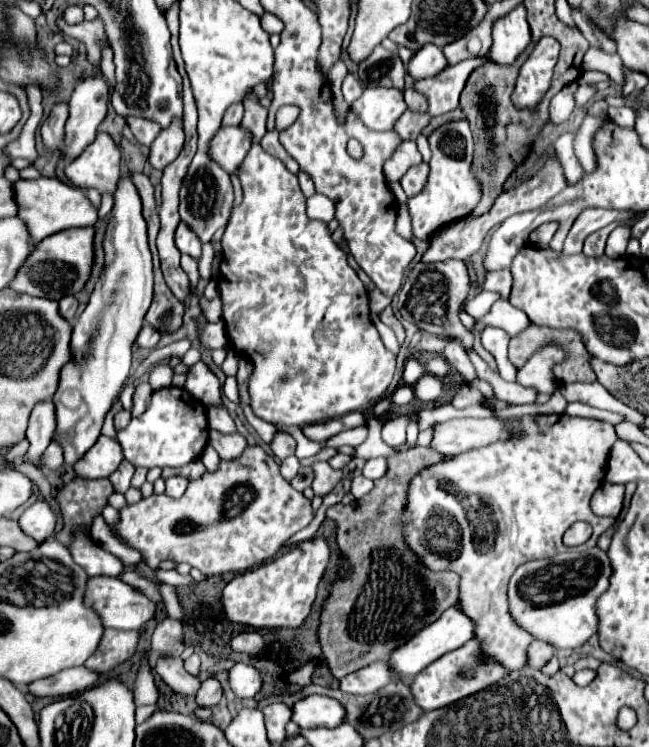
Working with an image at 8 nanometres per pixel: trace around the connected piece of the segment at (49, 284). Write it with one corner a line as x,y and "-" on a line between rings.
82,227
82,229
66,229
54,233
52,237
46,237
44,241
40,241
40,245
36,245
36,251
20,267
10,287
18,293
56,299
56,301
60,297
66,297
68,293
72,295
80,293
92,275
94,233
96,233
94,227

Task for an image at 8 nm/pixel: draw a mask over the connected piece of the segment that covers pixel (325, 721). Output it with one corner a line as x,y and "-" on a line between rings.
310,695
292,707
292,721
302,729
334,729
344,723
344,707
326,695

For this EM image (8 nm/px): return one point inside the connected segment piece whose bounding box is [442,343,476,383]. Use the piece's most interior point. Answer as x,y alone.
454,353

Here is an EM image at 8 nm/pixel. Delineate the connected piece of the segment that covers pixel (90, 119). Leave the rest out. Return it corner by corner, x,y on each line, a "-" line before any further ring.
90,77
76,85
74,105
70,105
70,117
64,127
62,161
76,159
94,141
96,129
106,115
108,93
104,77

